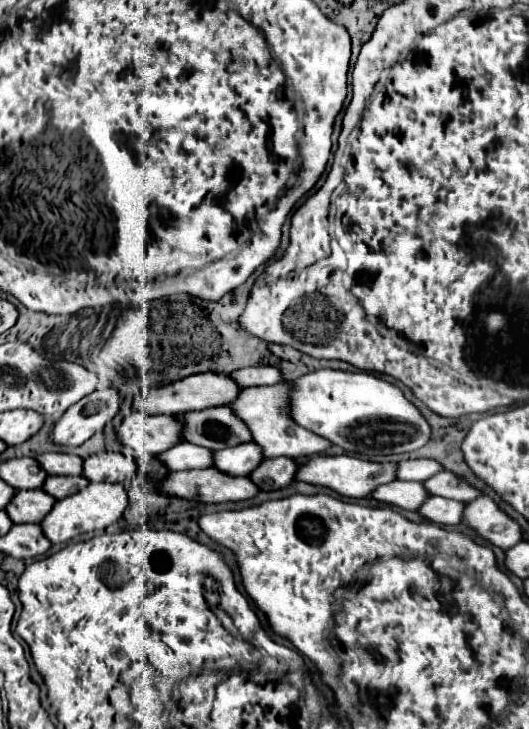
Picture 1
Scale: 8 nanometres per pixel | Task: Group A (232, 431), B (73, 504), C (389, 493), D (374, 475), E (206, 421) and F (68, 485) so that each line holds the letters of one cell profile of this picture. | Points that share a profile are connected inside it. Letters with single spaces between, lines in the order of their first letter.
A E
B
C
D
F

